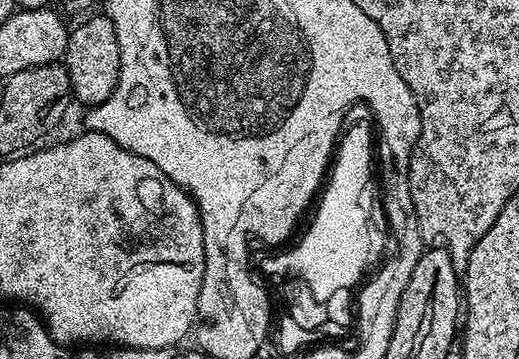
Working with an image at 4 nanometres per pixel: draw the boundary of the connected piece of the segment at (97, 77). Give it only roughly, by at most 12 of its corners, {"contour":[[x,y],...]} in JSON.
{"contour":[[111,20],[73,25],[62,65],[72,98],[102,105],[120,79]]}

